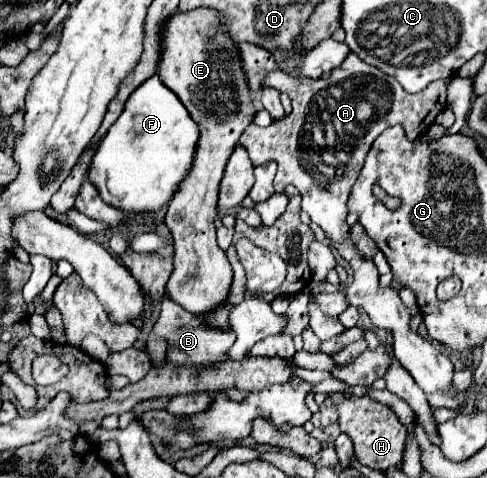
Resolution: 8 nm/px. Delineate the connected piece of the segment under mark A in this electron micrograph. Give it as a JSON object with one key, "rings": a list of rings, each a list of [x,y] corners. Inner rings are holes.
{"rings":[[[351,53],[339,67],[335,67],[329,73],[329,77],[307,79],[307,83],[303,83],[303,79],[295,79],[293,111],[273,121],[269,127],[257,127],[257,125],[247,127],[239,143],[249,151],[253,165],[261,165],[265,161],[277,161],[279,169],[273,183],[275,191],[283,191],[285,185],[295,185],[303,197],[303,211],[311,217],[311,221],[317,223],[333,241],[345,241],[349,233],[349,225],[345,223],[347,217],[345,203],[373,141],[387,127],[397,123],[403,125],[409,139],[417,139],[431,127],[435,115],[445,107],[445,97],[447,97],[445,79],[431,83],[429,87],[423,89],[423,93],[407,93],[403,91],[397,79],[383,75],[383,71],[363,63],[355,53]]]}

